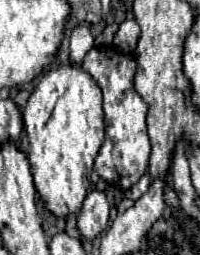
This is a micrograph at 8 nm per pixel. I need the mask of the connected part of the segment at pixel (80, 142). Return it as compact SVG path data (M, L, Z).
M71 61L59 65L59 69L51 69L31 93L23 109L23 119L35 187L45 207L57 217L77 213L87 195L93 161L105 141L103 101L97 81L81 65L73 65Z

